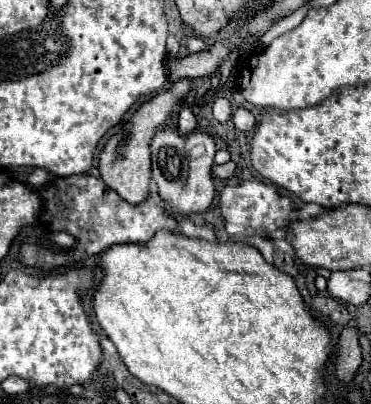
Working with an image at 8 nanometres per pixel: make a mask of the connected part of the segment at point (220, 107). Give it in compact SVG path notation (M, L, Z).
M218 98L218 100L215 101L212 108L213 116L220 123L227 122L227 120L229 120L232 115L231 103L228 100L224 99L226 98Z

